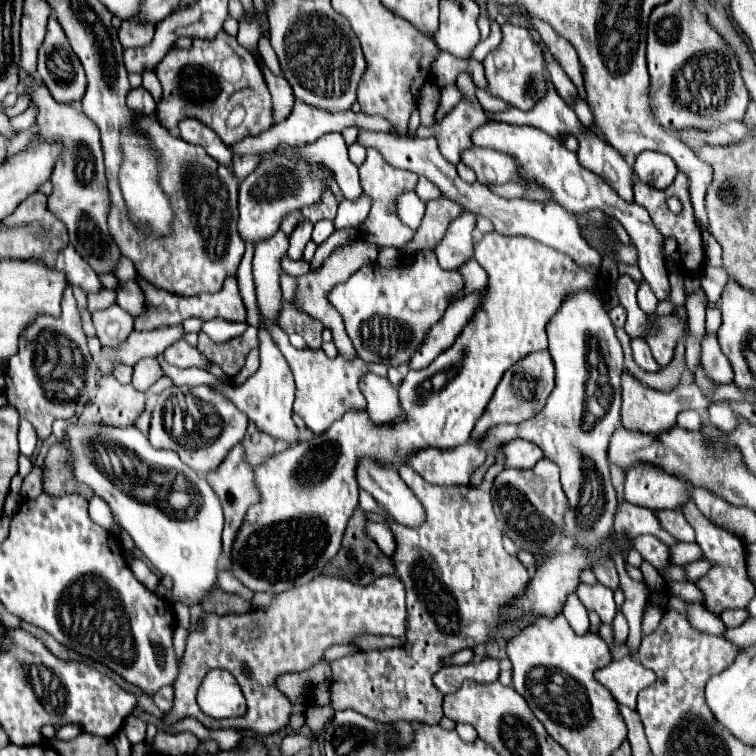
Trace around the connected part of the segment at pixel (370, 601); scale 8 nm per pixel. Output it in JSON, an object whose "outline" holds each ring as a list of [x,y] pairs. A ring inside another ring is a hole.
{"outline":[[[317,576],[309,584],[301,588],[293,588],[283,594],[275,594],[275,600],[269,608],[265,610],[253,610],[249,614],[241,616],[215,616],[209,614],[205,618],[205,628],[203,630],[191,630],[187,638],[187,648],[181,658],[181,668],[179,676],[173,684],[175,696],[173,696],[173,708],[163,714],[163,724],[171,726],[183,718],[197,718],[205,728],[209,730],[225,730],[225,728],[235,728],[235,730],[249,730],[255,732],[257,736],[271,736],[275,732],[281,732],[287,728],[287,720],[291,714],[291,704],[289,700],[277,690],[275,678],[287,672],[303,672],[317,664],[323,656],[323,652],[333,646],[333,644],[351,644],[351,640],[357,634],[387,634],[393,638],[403,638],[407,630],[407,612],[405,612],[405,588],[397,576],[381,576],[369,586],[353,584],[345,578],[337,576]],[[213,668],[223,668],[229,670],[235,680],[239,682],[245,698],[247,698],[247,714],[241,718],[229,718],[229,720],[213,720],[205,716],[195,702],[197,688],[203,682],[205,674]]]}

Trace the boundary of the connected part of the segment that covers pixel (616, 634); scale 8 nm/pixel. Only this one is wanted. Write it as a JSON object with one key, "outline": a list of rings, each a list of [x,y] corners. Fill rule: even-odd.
{"outline":[[[619,612],[613,620],[613,640],[615,644],[623,644],[627,640],[627,632],[629,632],[629,626],[627,626],[627,620],[625,616]]]}

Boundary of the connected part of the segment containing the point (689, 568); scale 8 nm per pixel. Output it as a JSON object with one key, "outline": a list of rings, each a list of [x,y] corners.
{"outline":[[[695,560],[695,562],[685,564],[685,566],[683,566],[683,570],[685,570],[687,580],[689,580],[689,582],[695,582],[697,578],[701,578],[701,576],[703,576],[703,572],[705,572],[705,570],[709,570],[709,564],[705,564],[703,560]]]}

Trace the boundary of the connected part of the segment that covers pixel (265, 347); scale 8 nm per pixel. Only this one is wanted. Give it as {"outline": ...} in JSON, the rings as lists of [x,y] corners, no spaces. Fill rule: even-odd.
{"outline":[[[259,328],[259,340],[261,340],[260,366],[257,372],[251,378],[247,378],[247,382],[241,386],[229,386],[229,384],[217,382],[211,388],[221,392],[223,396],[227,396],[238,409],[247,414],[249,422],[253,422],[257,426],[257,430],[269,434],[275,440],[283,440],[291,448],[299,442],[297,426],[291,418],[291,414],[293,414],[291,406],[293,406],[293,394],[295,394],[293,376],[289,372],[289,364],[279,352],[279,348],[273,344],[269,332],[265,332],[265,328]]]}

